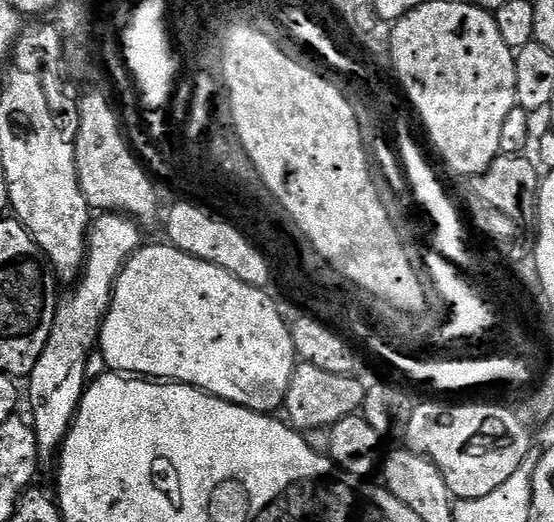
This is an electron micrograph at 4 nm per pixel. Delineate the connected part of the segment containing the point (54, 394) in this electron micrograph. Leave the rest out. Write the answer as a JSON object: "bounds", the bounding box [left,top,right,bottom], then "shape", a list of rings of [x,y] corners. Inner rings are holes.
{"bounds":[26,212,142,467],"shape":[[[106,212],[97,217],[100,218],[97,221],[95,218],[88,227],[88,248],[79,278],[69,288],[73,289],[57,300],[50,339],[46,339],[46,347],[42,347],[38,363],[34,363],[34,371],[26,379],[26,405],[28,401],[28,409],[32,412],[30,424],[38,443],[40,463],[44,467],[53,464],[80,409],[80,400],[89,380],[88,356],[97,348],[116,278],[124,262],[142,245],[141,226],[132,218]]]}

